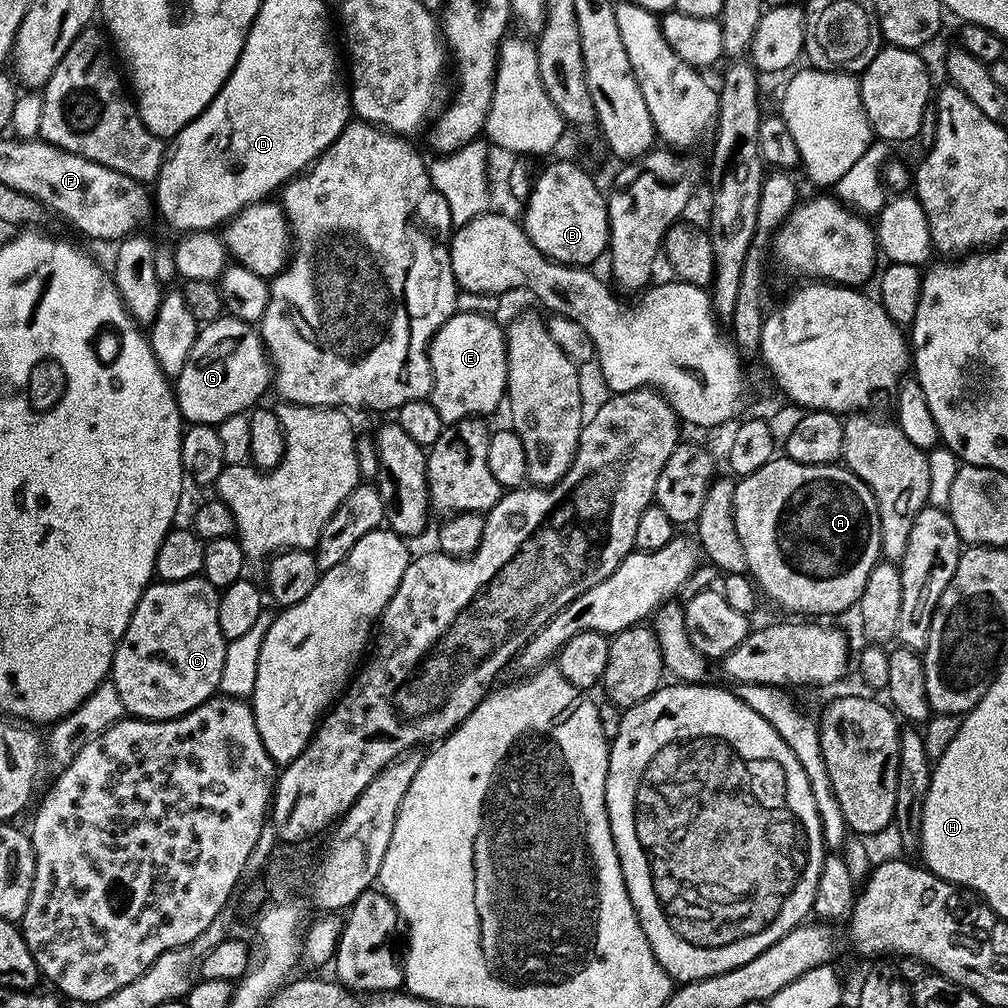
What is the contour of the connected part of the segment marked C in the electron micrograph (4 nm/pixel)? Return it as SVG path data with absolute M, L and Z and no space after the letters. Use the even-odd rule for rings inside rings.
M203 575L186 578L182 582L160 580L159 582L153 582L148 585L148 589L144 591L142 598L136 604L134 614L126 626L126 634L122 634L122 638L116 644L116 653L112 659L110 683L116 688L118 698L121 699L124 711L129 717L141 720L174 720L177 716L184 716L187 712L193 712L199 704L204 704L207 700L217 695L220 687L220 679L222 678L222 662L226 658L226 650L228 649L228 645L222 634L222 626L218 626L219 605L220 592L209 580L205 580Z

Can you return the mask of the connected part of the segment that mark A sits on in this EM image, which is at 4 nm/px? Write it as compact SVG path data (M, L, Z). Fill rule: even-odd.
M774 458L762 470L736 480L732 513L757 589L792 612L844 612L851 604L853 607L866 586L866 578L870 578L870 570L881 559L880 519L874 494L862 478L839 463L803 464Z

